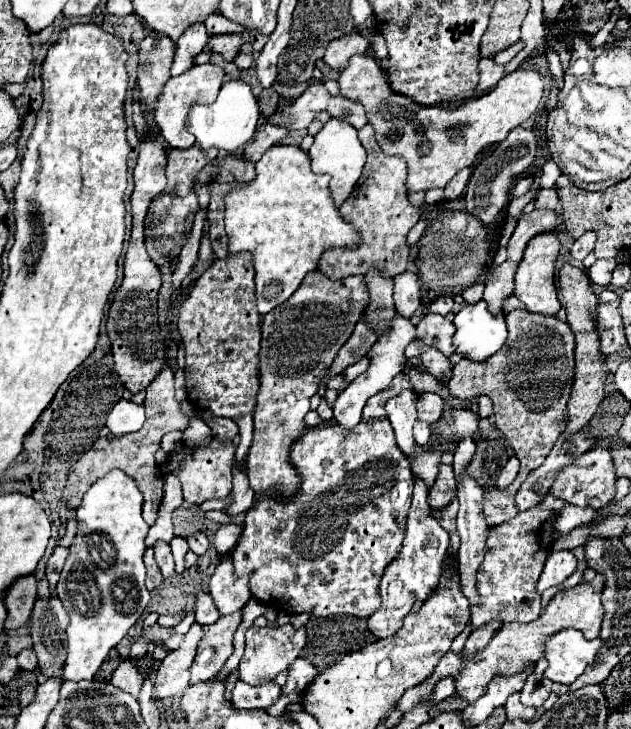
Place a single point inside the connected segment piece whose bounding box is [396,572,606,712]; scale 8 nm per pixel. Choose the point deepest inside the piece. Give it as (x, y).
(515, 645)

